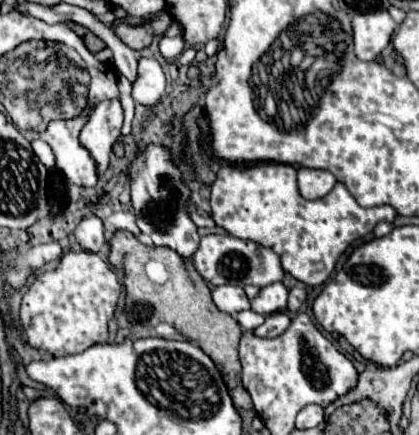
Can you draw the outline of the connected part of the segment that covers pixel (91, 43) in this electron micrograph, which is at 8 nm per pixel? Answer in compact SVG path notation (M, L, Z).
M68 23L68 27L72 29L72 31L76 31L82 39L84 39L84 43L86 43L86 47L92 51L92 53L96 53L96 51L102 51L106 45L104 45L104 41L100 41L90 29L84 29L82 25L76 25L76 23Z

